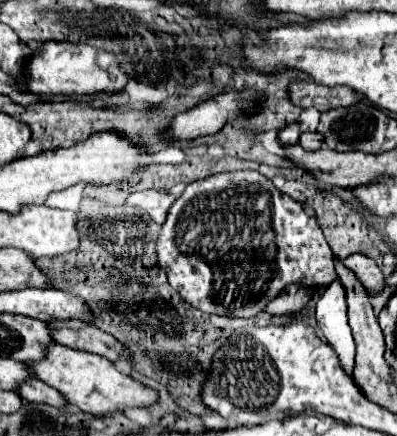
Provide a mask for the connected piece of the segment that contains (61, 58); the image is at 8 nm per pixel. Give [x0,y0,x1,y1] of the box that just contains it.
[26,41,128,95]

